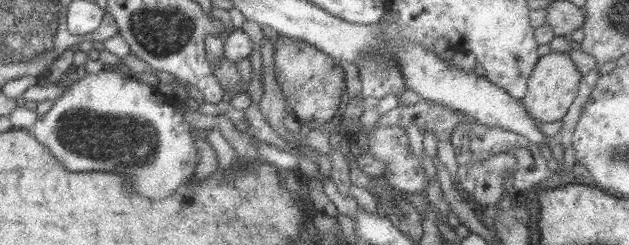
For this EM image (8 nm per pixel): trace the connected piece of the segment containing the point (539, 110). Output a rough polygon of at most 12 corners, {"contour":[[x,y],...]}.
{"contour":[[568,53],[539,57],[522,104],[537,122],[562,121],[581,73]]}

